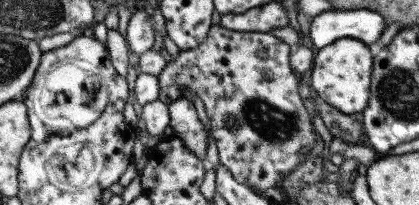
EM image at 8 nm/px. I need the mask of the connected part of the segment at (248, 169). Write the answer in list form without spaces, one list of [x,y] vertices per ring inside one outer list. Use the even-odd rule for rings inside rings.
[[[219,25],[209,28],[204,43],[191,50],[177,52],[175,60],[167,62],[157,76],[158,100],[163,104],[175,102],[185,92],[201,99],[208,118],[207,128],[215,140],[218,160],[235,181],[253,189],[275,188],[275,183],[297,167],[313,143],[312,113],[303,96],[297,93],[297,80],[290,70],[289,46],[271,33],[234,32]],[[225,118],[233,118],[237,128],[227,127]]]

